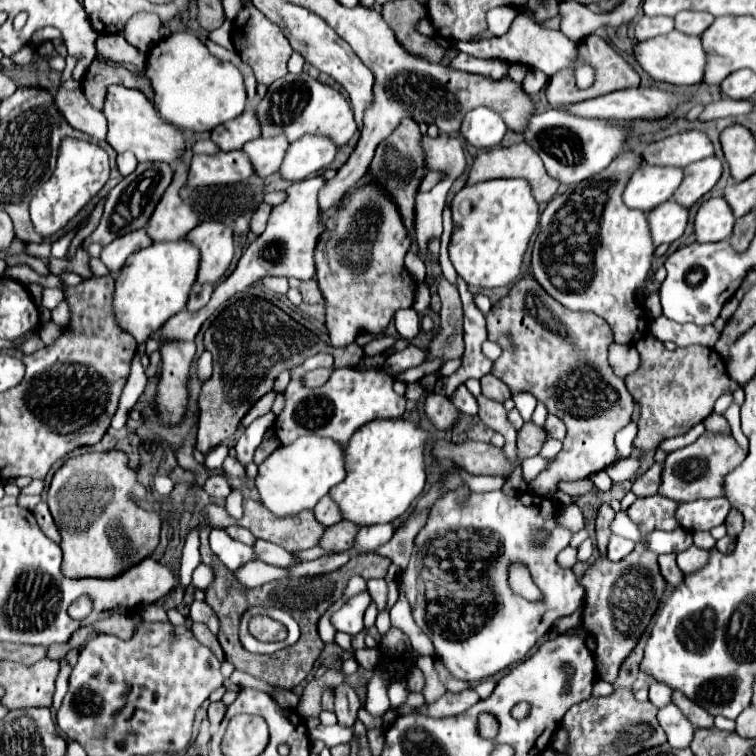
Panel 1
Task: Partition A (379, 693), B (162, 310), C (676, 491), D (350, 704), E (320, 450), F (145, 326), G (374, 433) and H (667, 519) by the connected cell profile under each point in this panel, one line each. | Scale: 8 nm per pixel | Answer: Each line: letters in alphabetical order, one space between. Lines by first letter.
A
B F
C
D
E
G
H

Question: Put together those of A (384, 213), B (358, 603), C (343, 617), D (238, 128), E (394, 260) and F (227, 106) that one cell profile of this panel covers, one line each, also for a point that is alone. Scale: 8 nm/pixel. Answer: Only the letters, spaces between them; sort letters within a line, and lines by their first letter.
A E
B C
D
F

